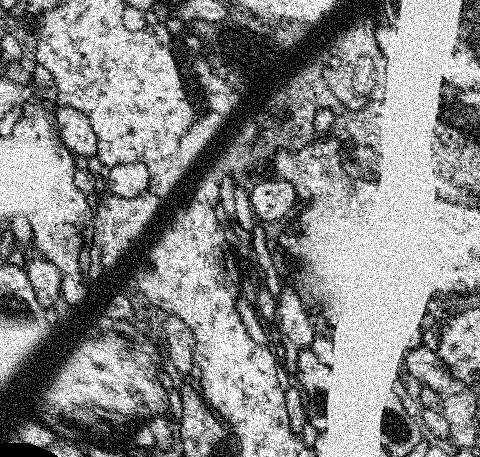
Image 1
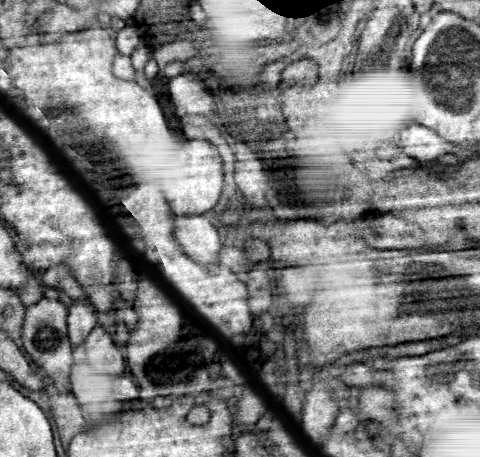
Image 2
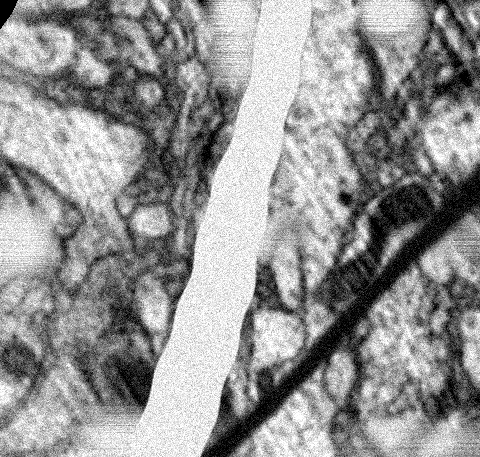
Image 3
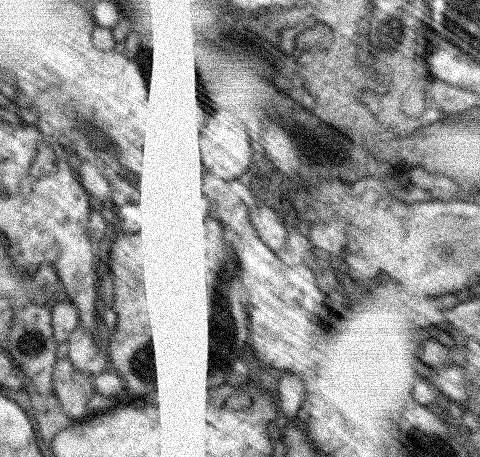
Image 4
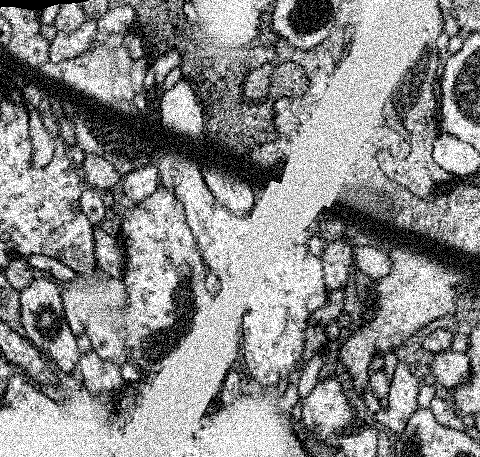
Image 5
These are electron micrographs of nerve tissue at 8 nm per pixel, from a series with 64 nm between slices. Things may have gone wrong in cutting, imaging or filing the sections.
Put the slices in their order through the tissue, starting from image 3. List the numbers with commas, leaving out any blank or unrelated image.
3, 1, 4, 2, 5

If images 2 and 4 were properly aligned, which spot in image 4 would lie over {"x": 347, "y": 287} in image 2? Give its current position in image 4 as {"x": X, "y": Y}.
{"x": 374, "y": 243}

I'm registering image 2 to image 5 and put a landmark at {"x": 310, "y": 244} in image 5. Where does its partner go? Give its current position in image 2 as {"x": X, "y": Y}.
{"x": 234, "y": 265}

